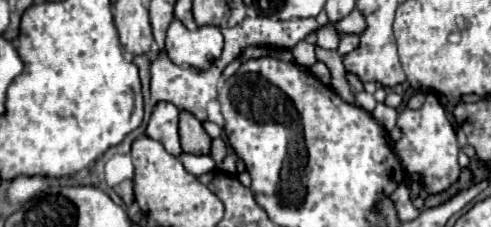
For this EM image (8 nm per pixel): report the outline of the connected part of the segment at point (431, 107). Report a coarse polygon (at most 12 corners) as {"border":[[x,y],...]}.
{"border":[[434,93],[398,115],[396,155],[426,193],[460,175],[452,123]]}

